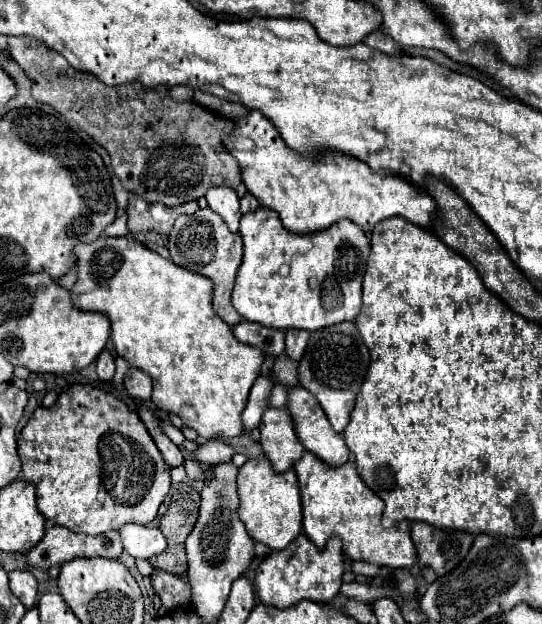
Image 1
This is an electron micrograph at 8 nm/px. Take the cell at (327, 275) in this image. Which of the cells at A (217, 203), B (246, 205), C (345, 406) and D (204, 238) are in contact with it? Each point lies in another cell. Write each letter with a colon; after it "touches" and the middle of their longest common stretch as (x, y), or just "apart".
A: touches (238, 223)
B: touches (251, 212)
C: touches (332, 324)
D: touches (235, 277)

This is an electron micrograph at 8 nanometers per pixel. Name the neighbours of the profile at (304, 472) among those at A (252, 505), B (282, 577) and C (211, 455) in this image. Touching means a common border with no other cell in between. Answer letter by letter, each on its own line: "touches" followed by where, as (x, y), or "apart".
A: touches (300, 498)
B: touches (326, 544)
C: apart

